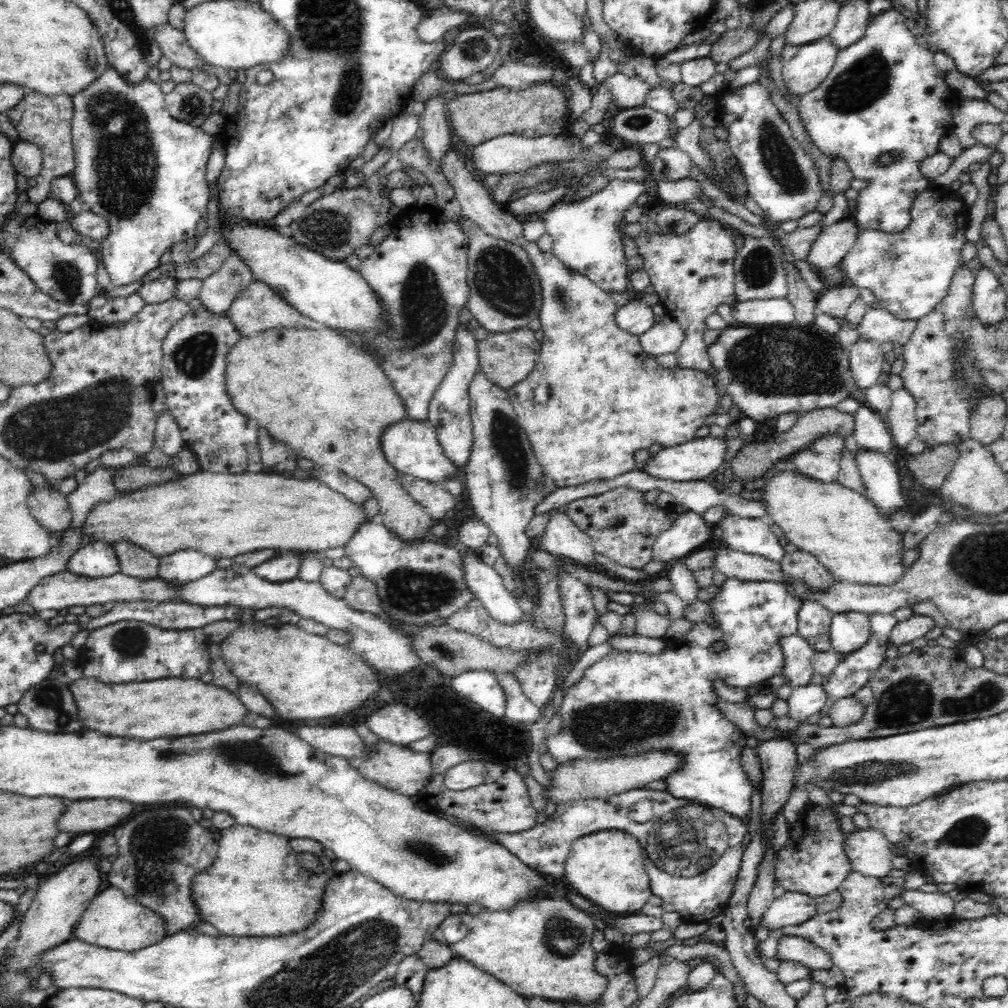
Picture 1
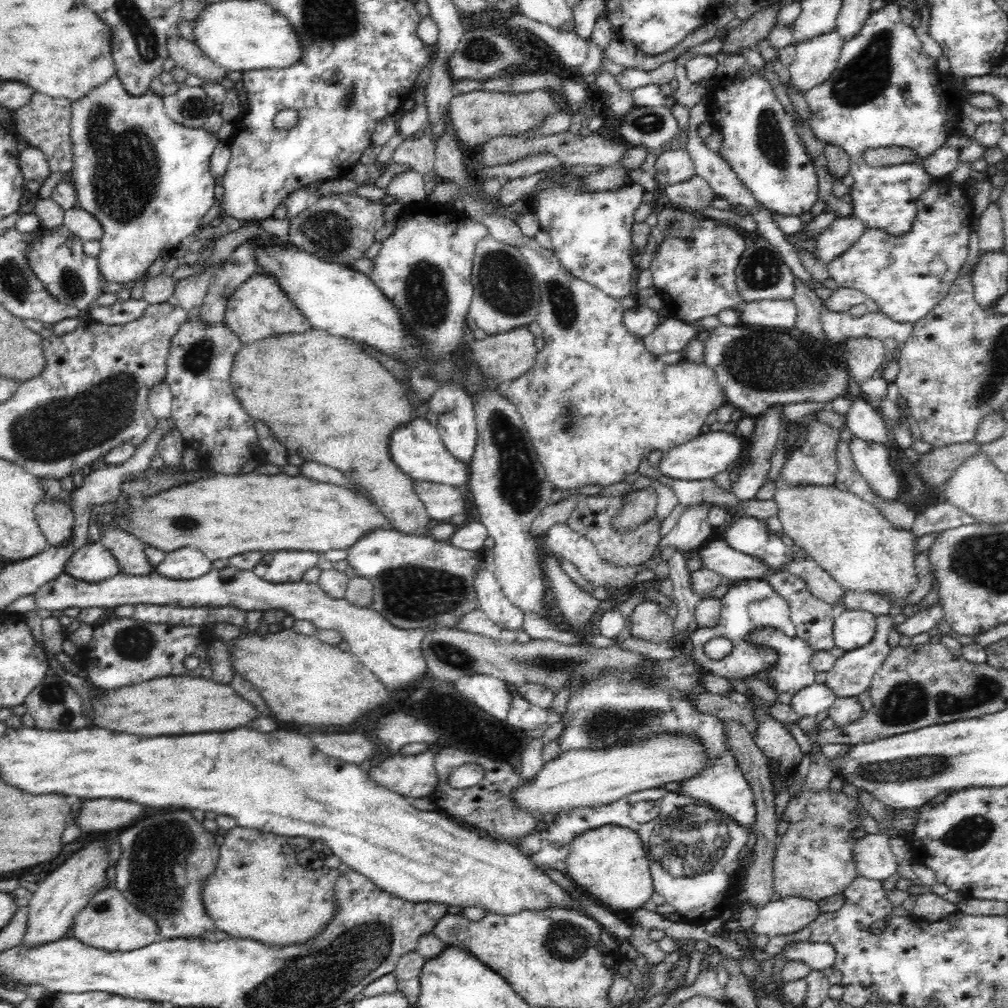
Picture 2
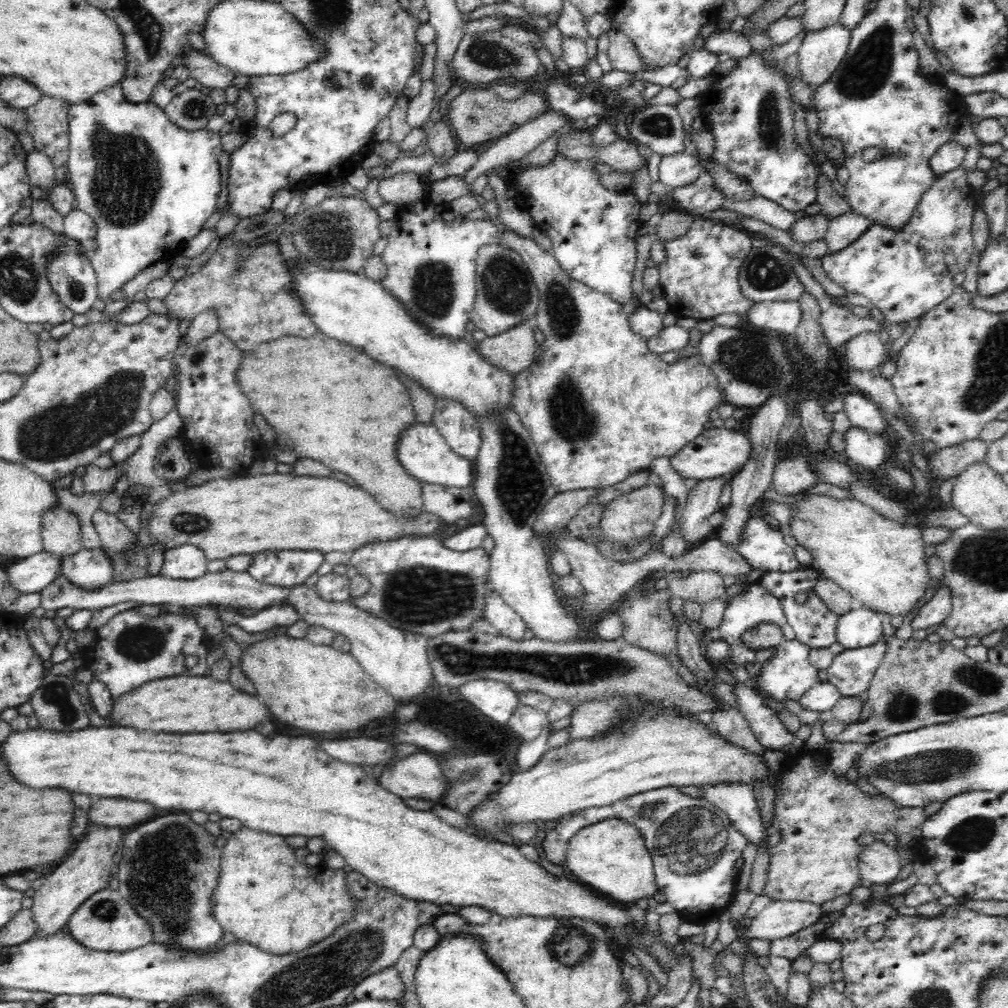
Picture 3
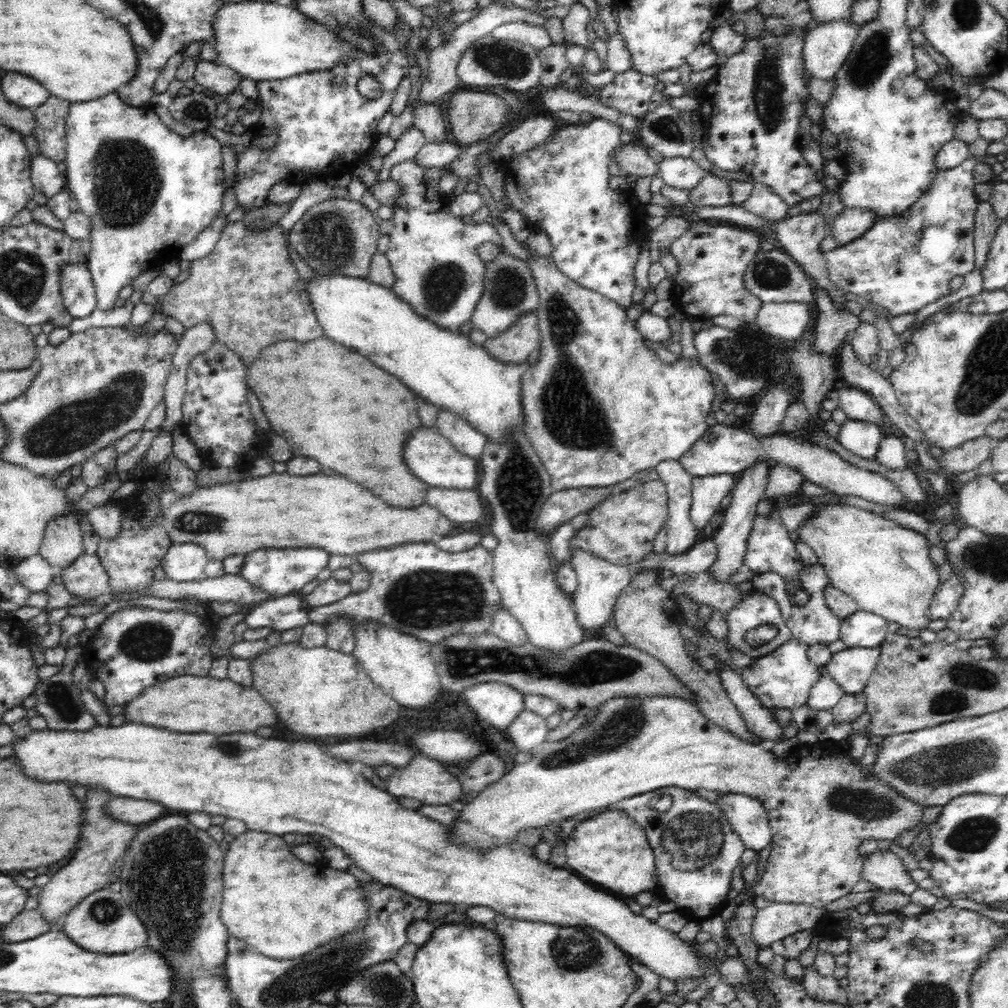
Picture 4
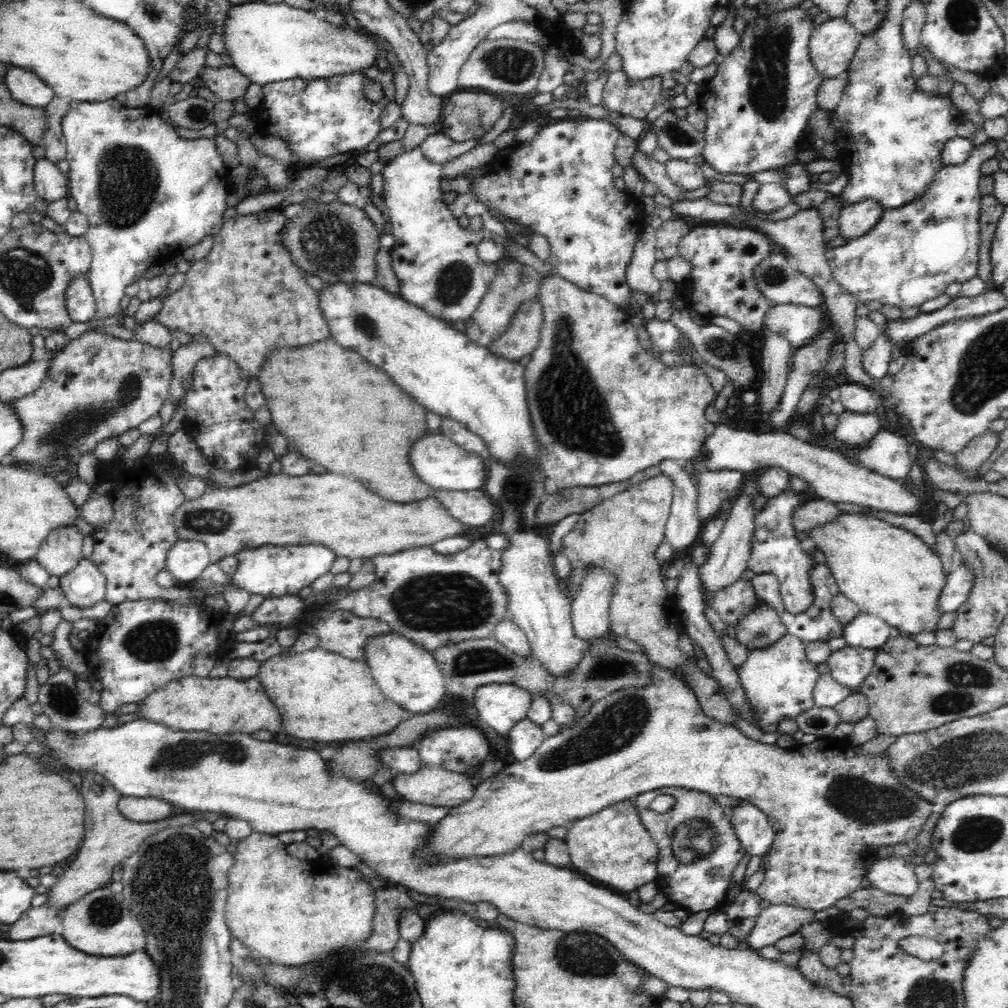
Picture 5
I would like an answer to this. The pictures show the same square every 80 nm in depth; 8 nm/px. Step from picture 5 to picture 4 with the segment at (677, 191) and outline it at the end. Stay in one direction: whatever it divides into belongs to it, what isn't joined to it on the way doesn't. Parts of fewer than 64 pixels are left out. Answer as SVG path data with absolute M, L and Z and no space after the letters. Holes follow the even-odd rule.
M636 140L627 146L618 146L615 154L612 155L614 165L618 165L624 175L638 177L661 176L660 166L656 164L652 157L641 143Z

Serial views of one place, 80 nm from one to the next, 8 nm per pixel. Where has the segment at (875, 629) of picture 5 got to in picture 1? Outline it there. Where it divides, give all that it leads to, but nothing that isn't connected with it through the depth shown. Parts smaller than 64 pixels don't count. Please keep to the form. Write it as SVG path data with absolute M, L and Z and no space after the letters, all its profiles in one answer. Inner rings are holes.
M862 612L835 614L831 621L832 651L845 655L860 650L870 639L871 623Z

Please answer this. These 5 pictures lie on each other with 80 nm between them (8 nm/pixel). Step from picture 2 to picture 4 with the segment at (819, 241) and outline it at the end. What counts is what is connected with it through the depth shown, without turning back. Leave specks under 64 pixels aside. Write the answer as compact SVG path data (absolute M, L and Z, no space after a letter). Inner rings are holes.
M845 207L829 227L830 236L837 241L838 248L846 246L870 230L877 219L874 211Z

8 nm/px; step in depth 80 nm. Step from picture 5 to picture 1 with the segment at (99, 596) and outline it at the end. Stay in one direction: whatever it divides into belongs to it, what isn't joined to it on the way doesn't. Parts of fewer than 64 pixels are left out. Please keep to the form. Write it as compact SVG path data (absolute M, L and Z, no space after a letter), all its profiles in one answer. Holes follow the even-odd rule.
M92 541L72 554L67 571L80 577L110 577L119 572L119 560L111 544Z

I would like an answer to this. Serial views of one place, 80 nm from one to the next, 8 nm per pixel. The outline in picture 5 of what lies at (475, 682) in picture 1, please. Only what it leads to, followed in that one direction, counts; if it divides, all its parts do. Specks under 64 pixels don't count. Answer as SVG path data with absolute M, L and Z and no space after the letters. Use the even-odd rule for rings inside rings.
M490 683L474 689L468 694L474 708L478 711L480 718L498 734L508 735L513 727L527 718L527 713L532 704L533 694L512 683Z

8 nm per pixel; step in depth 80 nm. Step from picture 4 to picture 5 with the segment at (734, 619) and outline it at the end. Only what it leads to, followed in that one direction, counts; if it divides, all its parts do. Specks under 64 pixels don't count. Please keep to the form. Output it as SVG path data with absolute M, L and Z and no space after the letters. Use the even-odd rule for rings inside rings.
M759 602L759 606L750 613L743 615L736 632L737 643L752 650L764 650L780 641L787 633L786 626L779 617L779 613L766 602Z

